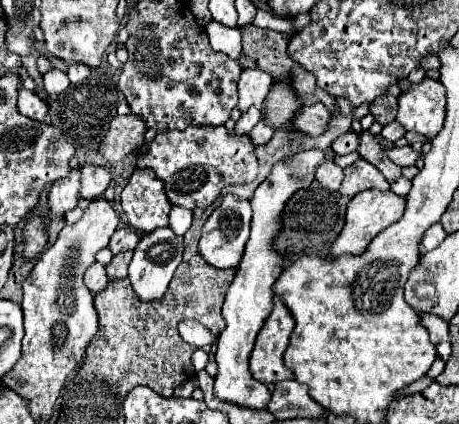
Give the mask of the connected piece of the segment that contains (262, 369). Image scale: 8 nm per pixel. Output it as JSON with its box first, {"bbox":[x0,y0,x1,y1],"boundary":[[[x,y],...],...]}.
{"bbox":[249,297,295,383],"boundary":[[[275,297],[273,301],[275,307],[267,317],[263,329],[259,331],[249,357],[251,375],[261,383],[279,383],[285,379],[293,379],[293,373],[283,363],[283,353],[289,345],[295,321],[283,301],[279,301],[279,297]]]}

